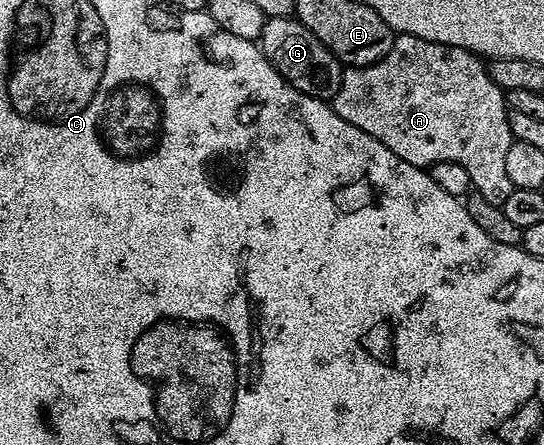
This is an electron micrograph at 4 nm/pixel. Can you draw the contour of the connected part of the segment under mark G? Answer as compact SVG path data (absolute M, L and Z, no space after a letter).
M269 17L259 36L258 46L272 67L297 91L330 102L341 87L344 66L327 48L294 17Z

